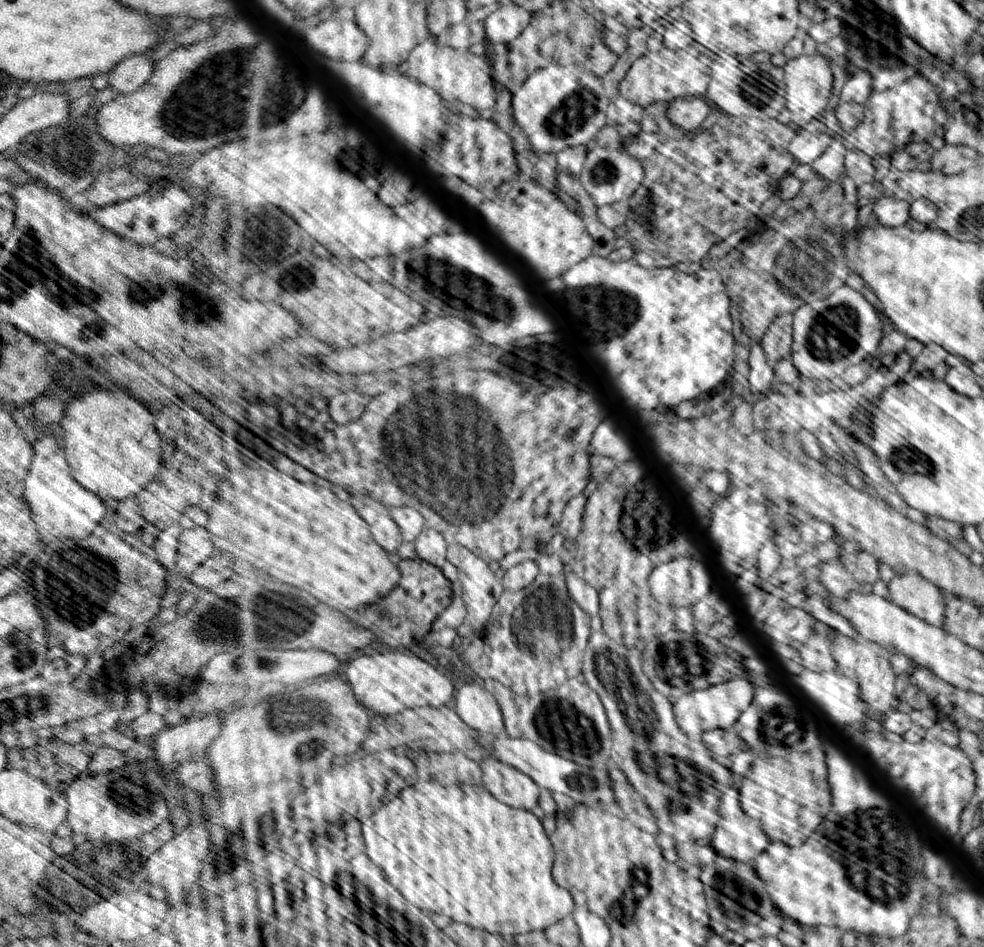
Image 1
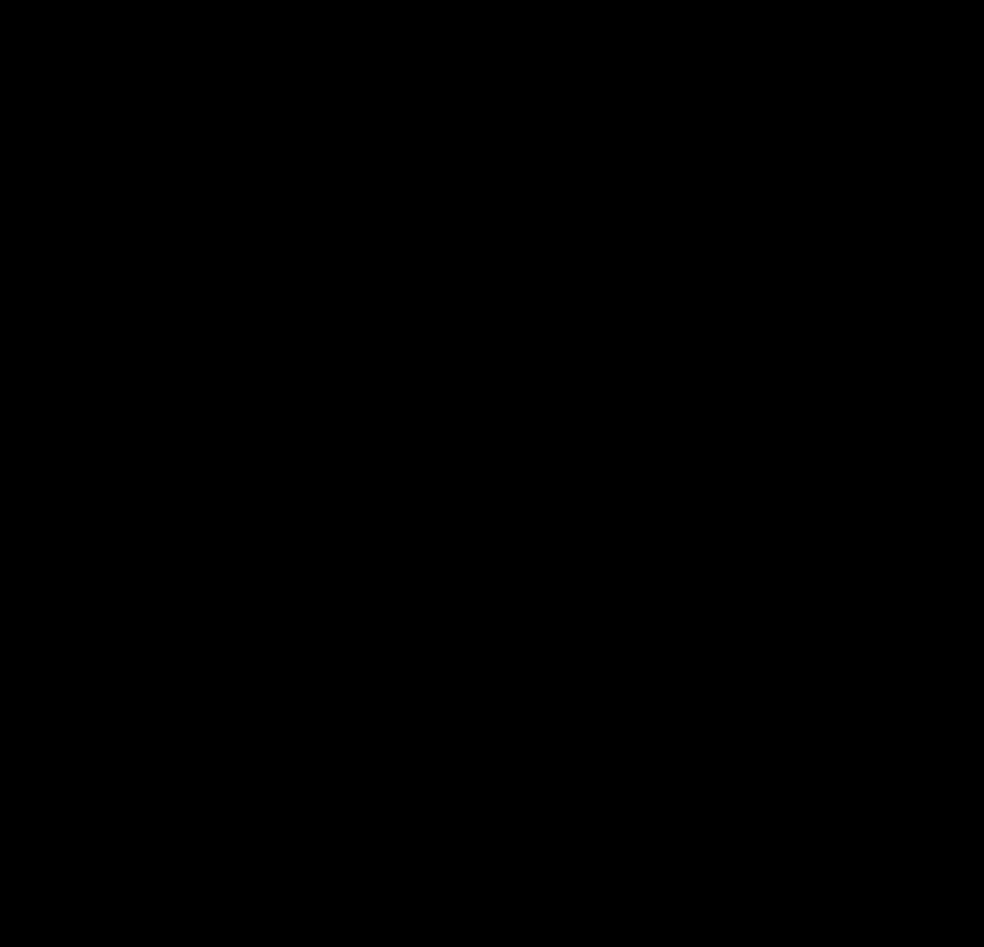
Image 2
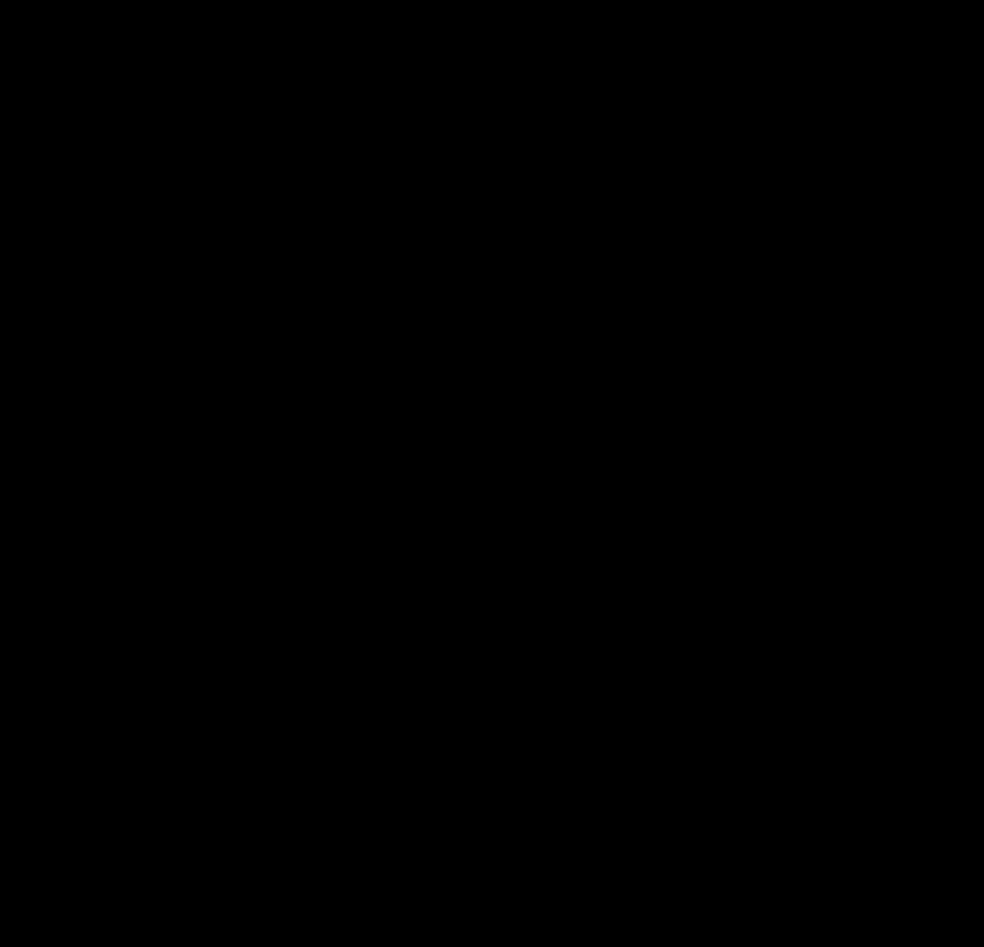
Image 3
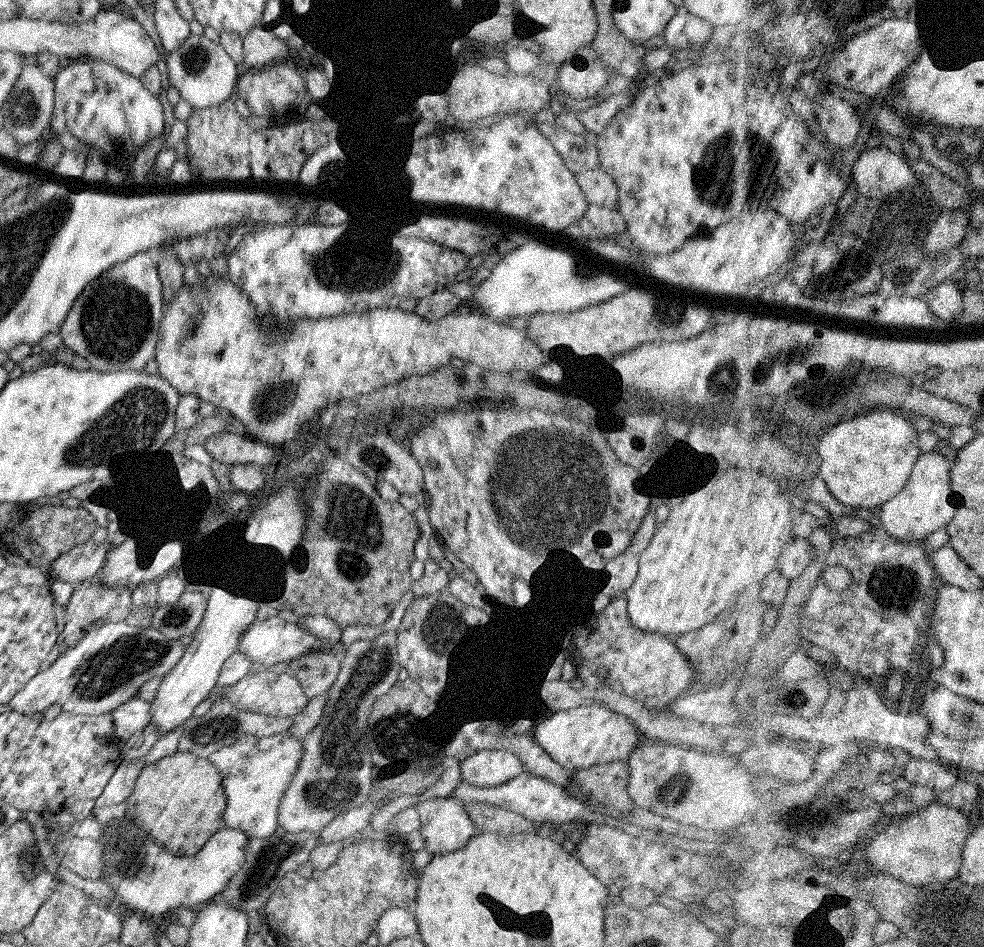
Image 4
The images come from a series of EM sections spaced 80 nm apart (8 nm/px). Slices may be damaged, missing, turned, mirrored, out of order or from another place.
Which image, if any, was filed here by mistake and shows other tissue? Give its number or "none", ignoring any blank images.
none

